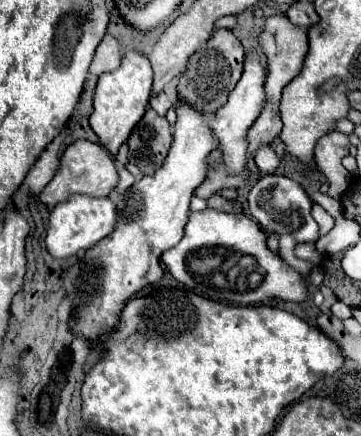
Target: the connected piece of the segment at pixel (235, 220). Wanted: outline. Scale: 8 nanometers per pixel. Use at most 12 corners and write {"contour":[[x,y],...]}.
{"contour":[[193,212],[161,260],[217,302],[307,298],[243,214]]}

